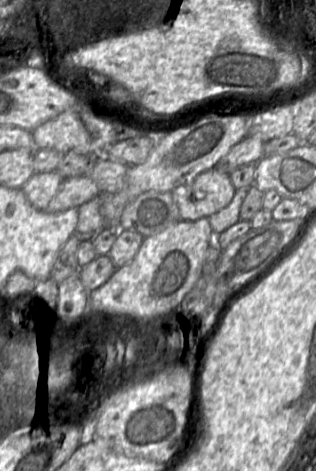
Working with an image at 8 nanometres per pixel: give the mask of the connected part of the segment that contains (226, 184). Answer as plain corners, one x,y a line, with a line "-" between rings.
213,168
200,173
190,184
183,184
171,191
181,220
195,221
227,206
235,187
228,173

